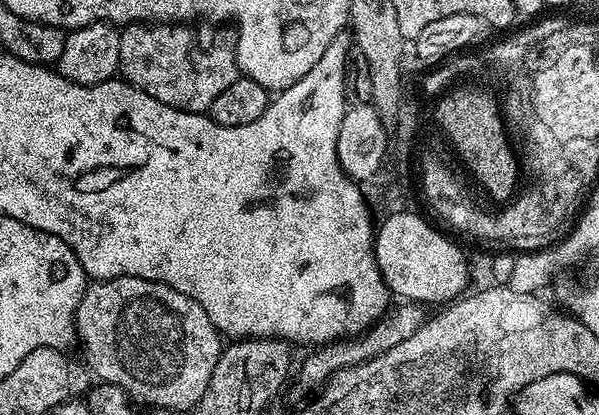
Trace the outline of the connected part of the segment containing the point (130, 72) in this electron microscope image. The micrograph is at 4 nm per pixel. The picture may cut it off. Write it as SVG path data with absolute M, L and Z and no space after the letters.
M135 23L125 26L120 32L118 68L129 85L135 85L140 91L152 95L152 99L160 99L160 103L168 103L168 107L180 111L206 113L212 99L216 99L220 91L232 87L232 83L240 76L240 70L238 61L234 58L233 44L210 45L207 49L201 49L190 29L193 28L182 23Z

